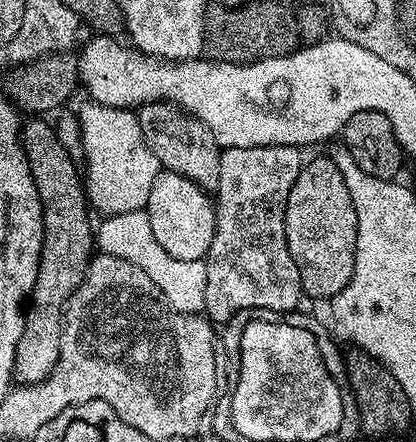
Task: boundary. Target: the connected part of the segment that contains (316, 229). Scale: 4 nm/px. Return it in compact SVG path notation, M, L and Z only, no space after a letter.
M327 155L310 158L297 175L285 213L286 245L300 267L306 298L327 301L348 286L356 265L356 229L356 208L337 163Z

